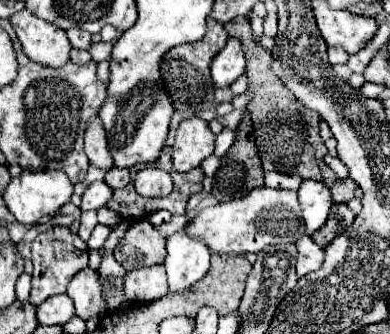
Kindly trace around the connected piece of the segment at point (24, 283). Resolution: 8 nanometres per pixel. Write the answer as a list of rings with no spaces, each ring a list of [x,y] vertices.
[[[21,273],[21,277],[17,279],[17,299],[27,301],[29,293],[31,293],[31,275]]]

